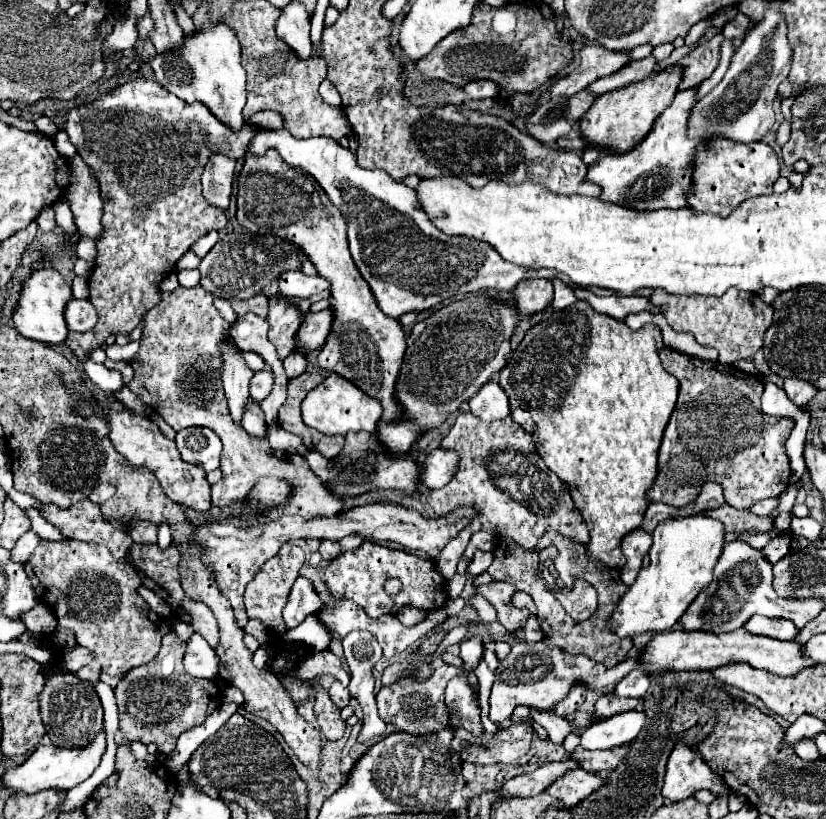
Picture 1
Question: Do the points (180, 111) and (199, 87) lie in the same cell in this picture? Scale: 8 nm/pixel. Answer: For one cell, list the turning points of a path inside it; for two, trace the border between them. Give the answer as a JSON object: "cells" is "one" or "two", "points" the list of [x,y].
{"cells":"two","points":[[154,79],[165,90],[175,94],[177,98],[187,102],[187,104],[202,102],[223,124],[226,124],[235,132],[238,132],[246,123]]}

